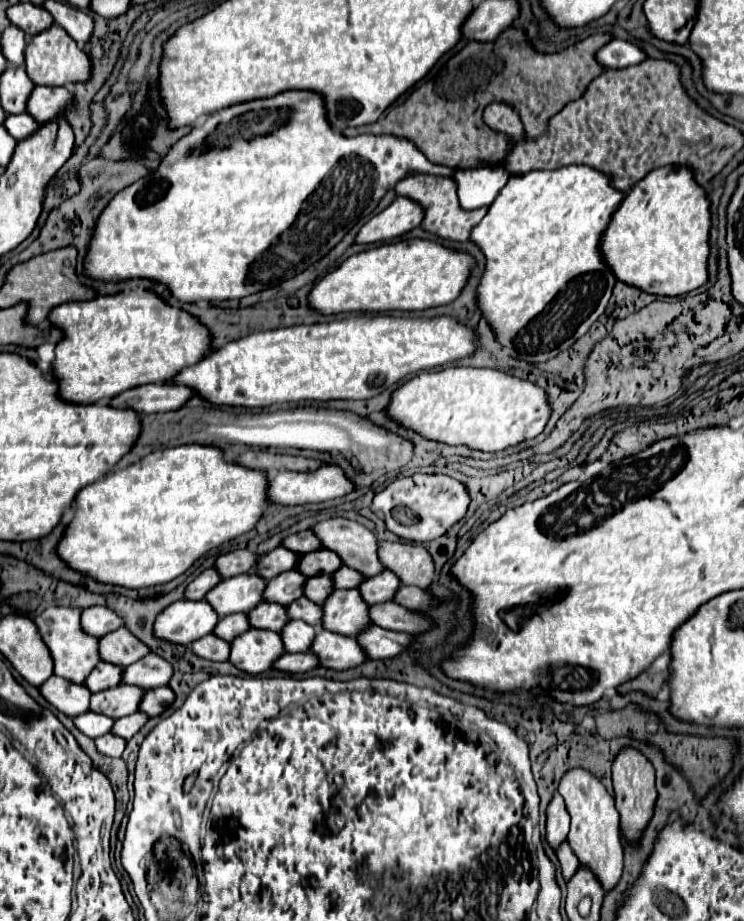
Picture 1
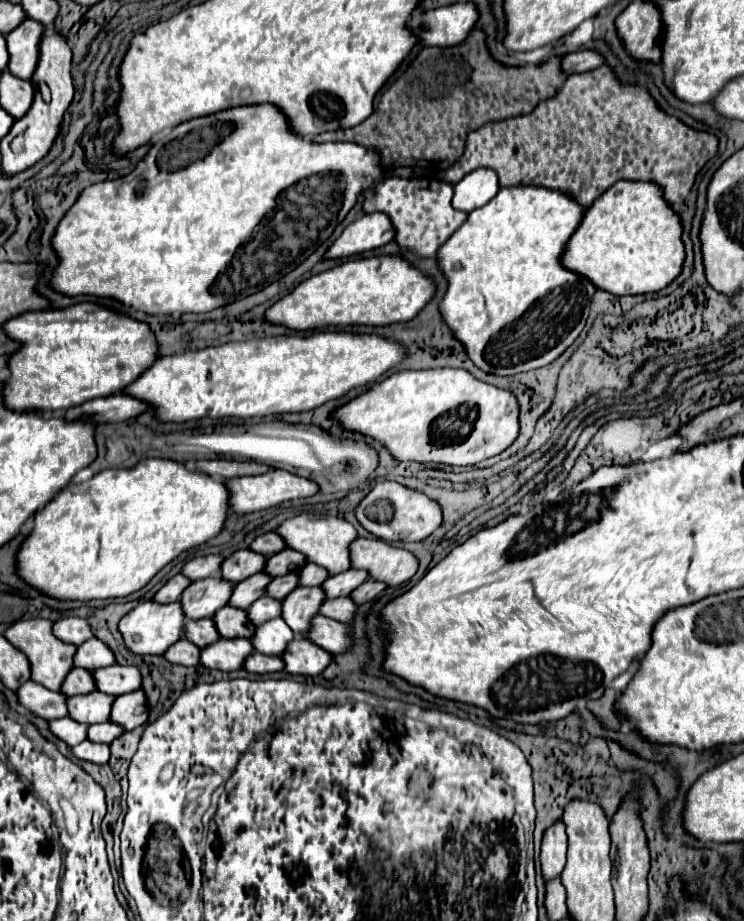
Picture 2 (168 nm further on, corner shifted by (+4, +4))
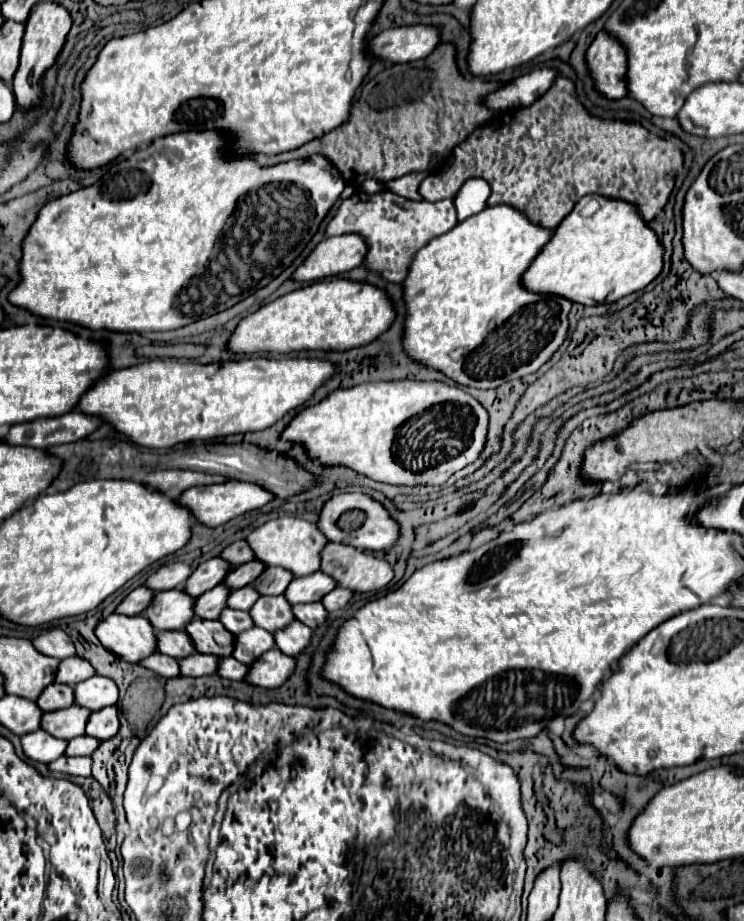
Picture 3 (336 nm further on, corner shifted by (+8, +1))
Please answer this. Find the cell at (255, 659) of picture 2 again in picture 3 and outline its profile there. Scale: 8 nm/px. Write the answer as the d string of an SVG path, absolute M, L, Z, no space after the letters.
M224 657L220 659L220 667L216 669L216 673L224 679L242 679L248 673L248 667L242 665L240 661L236 661L234 657Z

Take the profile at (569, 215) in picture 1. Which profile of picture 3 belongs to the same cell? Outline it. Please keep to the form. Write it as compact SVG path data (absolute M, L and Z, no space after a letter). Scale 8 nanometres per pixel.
M508 205L486 207L478 215L458 223L452 231L422 247L408 267L404 287L404 353L418 365L436 369L454 383L478 389L496 389L506 381L536 373L562 345L568 331L572 303L562 297L536 295L520 283L522 273L548 243L552 231L532 225L520 211Z

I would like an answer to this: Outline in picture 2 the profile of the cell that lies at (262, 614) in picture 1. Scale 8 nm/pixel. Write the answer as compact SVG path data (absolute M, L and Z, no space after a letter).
M224 606L214 616L216 628L222 638L252 638L256 626L248 626L248 614L232 606Z

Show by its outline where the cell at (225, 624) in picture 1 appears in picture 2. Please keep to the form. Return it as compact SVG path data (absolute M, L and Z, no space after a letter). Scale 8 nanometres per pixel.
M212 618L202 620L188 620L184 626L184 634L188 640L192 640L198 648L210 646L212 642L220 640L220 634L216 634L216 622Z

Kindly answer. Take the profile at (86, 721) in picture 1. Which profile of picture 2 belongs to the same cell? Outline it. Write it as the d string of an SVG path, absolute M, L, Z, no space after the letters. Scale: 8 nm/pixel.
M58 718L50 722L50 730L64 742L68 742L68 746L76 746L82 740L86 740L88 734L88 726L80 726L80 722L72 722L72 718Z

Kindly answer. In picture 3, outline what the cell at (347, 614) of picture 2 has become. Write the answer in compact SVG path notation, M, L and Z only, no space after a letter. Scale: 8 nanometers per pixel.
M306 603L306 605L294 605L292 613L298 621L308 625L310 629L316 629L326 619L326 609L320 603Z

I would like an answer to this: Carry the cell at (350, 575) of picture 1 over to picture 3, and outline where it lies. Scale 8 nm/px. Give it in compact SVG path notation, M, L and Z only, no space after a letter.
M268 567L268 569L264 569L264 573L252 583L252 587L256 587L260 595L282 595L292 579L294 579L294 575L288 573L286 569Z

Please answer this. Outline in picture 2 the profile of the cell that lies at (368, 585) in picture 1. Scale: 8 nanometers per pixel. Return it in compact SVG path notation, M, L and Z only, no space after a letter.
M346 570L342 574L336 574L332 578L328 578L322 588L326 592L328 598L338 598L338 596L350 596L352 590L356 590L356 586L362 586L362 582L368 580L368 574L364 574L364 570Z

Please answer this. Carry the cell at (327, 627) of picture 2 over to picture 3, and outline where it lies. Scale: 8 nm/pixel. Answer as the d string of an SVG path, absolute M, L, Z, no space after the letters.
M292 621L288 627L274 633L276 647L282 653L292 655L292 657L296 657L300 651L304 651L304 647L310 643L310 637L312 637L312 629L300 621Z

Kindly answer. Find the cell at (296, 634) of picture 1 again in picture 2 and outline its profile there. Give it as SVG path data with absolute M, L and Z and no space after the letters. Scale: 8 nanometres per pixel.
M274 618L270 622L264 622L256 626L256 632L252 636L254 650L260 654L272 654L272 656L282 656L288 642L292 640L292 630L286 626L282 618Z

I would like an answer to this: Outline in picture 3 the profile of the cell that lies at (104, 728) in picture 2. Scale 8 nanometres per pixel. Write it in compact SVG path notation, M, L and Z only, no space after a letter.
M80 735L80 737L74 737L72 741L68 741L68 747L64 751L66 757L86 757L86 755L92 755L92 751L100 745L98 739L94 737L88 737L88 735Z

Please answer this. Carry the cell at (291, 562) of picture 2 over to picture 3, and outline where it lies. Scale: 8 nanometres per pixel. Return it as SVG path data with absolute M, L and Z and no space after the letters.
M260 561L244 563L244 565L232 569L232 573L228 573L228 577L224 577L222 585L226 585L228 589L240 589L240 587L246 587L246 585L250 585L262 571L264 571L264 565L262 565Z

